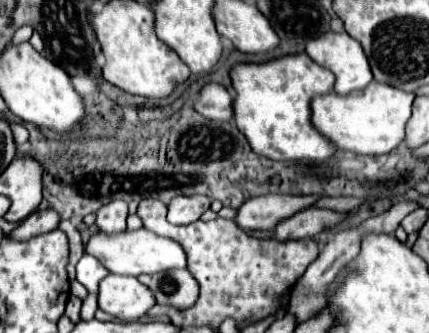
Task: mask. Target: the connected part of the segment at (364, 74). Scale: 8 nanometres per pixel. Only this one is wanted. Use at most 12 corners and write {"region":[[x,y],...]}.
{"region":[[346,33],[306,45],[346,95],[372,83],[362,45]]}

